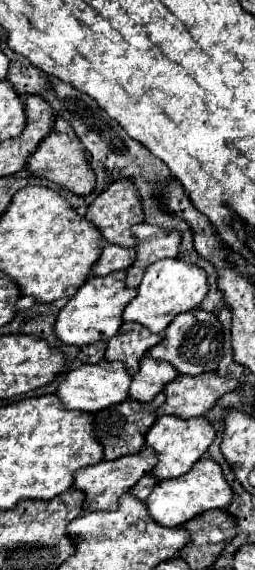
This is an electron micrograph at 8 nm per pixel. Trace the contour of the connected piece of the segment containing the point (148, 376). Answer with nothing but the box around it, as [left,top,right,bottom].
[129,357,177,403]

